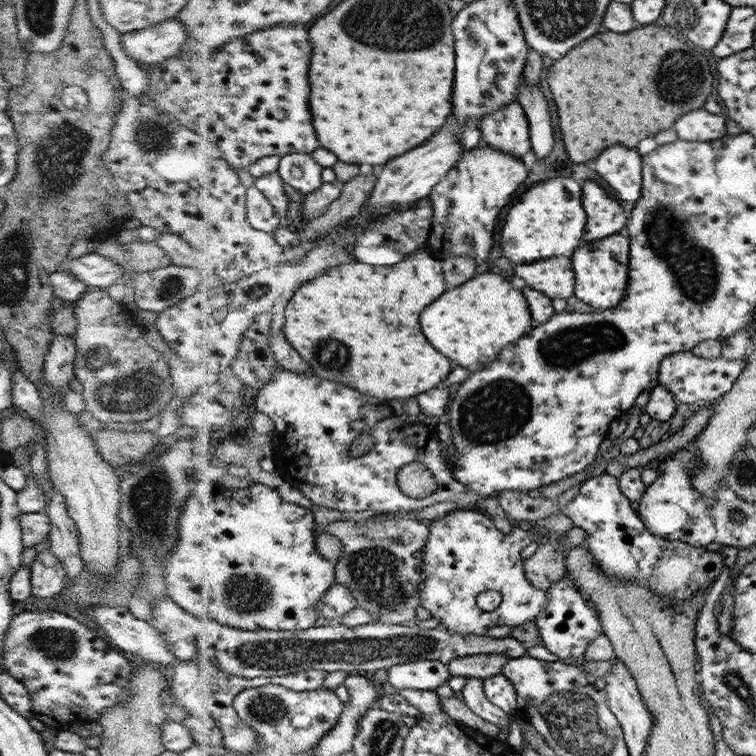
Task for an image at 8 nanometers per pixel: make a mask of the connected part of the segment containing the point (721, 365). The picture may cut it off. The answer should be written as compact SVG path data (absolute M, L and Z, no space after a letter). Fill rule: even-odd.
M692 351L675 352L659 364L659 385L672 393L678 403L702 404L705 401L717 401L733 387L746 365L747 356L738 360L726 360L722 356L700 358Z

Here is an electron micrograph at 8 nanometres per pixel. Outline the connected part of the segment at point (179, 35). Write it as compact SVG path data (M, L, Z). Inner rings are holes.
M177 16L167 20L123 34L124 53L136 63L150 66L162 65L170 57L180 54L187 41L187 28Z

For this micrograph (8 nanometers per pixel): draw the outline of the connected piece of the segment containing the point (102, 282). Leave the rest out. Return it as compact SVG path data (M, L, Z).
M96 252L68 261L65 259L59 270L68 271L86 283L89 289L106 289L123 276L123 268L112 259Z

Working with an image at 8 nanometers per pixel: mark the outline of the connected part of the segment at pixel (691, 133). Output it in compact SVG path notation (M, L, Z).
M704 110L688 112L686 120L680 116L680 124L676 124L678 138L685 141L706 142L722 139L726 134L724 118L718 114L710 114Z

